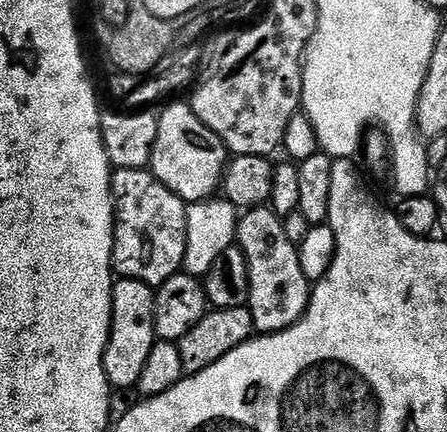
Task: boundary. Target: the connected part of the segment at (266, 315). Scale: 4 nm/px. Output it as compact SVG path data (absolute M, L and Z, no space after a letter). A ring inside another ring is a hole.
M269 207L245 210L238 219L236 245L246 255L248 279L250 280L250 304L248 308L252 311L255 330L262 335L279 333L292 327L306 314L306 308L310 306L312 283L305 277L304 270L300 265L299 246L294 245L292 239L288 239L288 235L284 235L282 222L283 218Z

